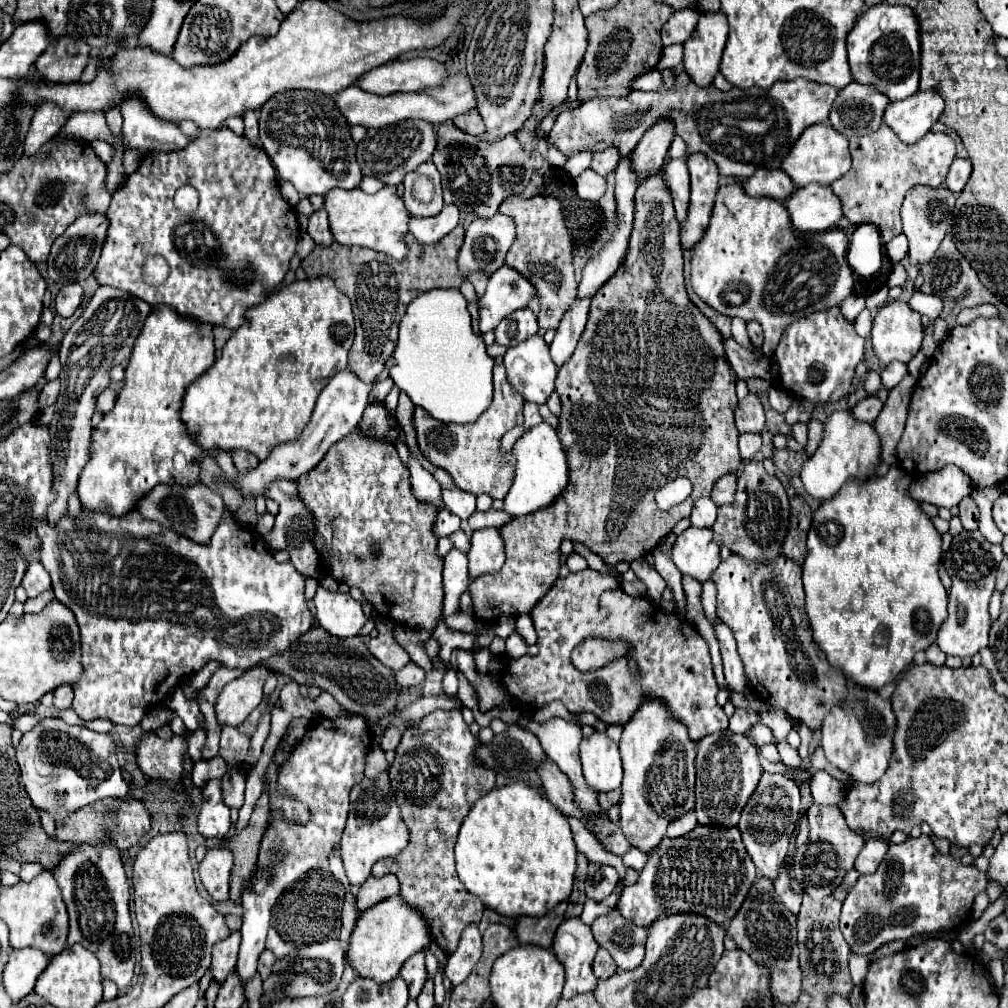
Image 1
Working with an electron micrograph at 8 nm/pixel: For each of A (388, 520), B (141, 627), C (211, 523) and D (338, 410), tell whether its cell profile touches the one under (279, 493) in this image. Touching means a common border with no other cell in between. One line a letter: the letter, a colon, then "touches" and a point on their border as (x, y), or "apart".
A: touches (313, 524)
B: touches (296, 570)
C: apart
D: touches (275, 481)

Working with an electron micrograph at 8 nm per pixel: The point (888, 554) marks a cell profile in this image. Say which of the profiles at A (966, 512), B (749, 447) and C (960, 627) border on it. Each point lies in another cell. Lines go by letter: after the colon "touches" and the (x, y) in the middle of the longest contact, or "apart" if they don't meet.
A: apart
B: apart
C: touches (944, 619)

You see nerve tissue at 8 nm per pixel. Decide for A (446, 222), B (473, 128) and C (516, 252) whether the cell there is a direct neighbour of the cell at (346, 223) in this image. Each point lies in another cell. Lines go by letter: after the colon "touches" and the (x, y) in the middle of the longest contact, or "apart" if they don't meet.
A: touches (408, 222)
B: apart
C: apart

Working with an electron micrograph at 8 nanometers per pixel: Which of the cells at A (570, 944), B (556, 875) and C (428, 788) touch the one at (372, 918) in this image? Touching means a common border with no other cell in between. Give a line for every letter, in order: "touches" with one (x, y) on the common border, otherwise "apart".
A: apart
B: apart
C: touches (420, 913)

